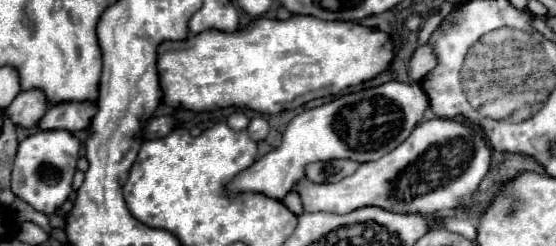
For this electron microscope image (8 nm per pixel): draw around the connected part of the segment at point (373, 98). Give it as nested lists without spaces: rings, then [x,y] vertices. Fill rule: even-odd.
[[[387,82],[375,88],[339,96],[319,108],[305,110],[287,124],[281,146],[243,170],[229,184],[229,192],[261,192],[283,200],[293,184],[305,178],[305,166],[313,162],[347,158],[363,164],[379,160],[383,154],[389,154],[395,150],[395,146],[405,142],[411,130],[421,122],[427,108],[429,98],[419,82]]]

